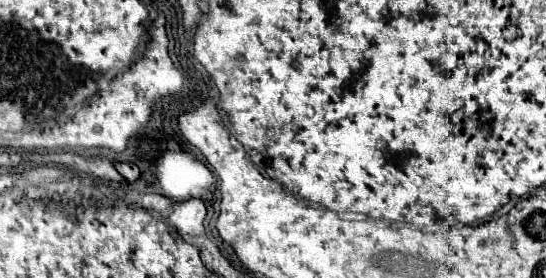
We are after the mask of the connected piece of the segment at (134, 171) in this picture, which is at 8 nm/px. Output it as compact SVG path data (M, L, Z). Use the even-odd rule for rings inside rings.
M113 163L115 165L115 169L129 181L129 183L135 183L137 179L139 179L139 169L137 169L137 165L133 165L133 163Z

